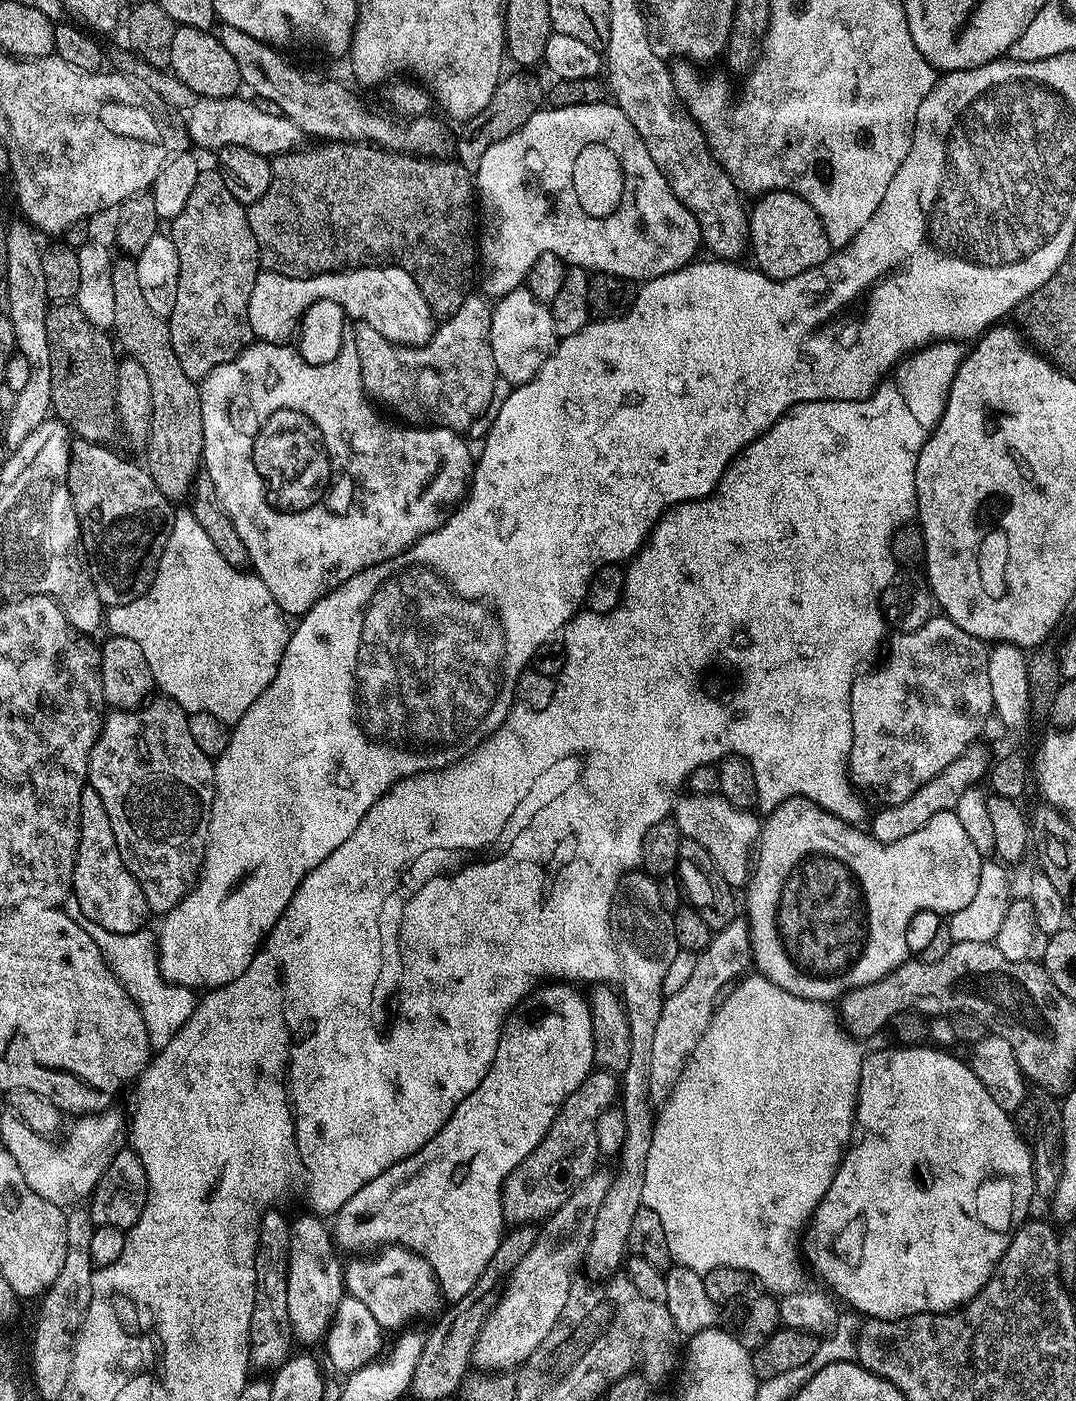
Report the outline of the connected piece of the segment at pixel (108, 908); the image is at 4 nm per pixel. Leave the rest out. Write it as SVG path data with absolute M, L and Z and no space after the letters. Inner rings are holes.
M86 786L80 795L80 837L76 847L76 865L72 875L71 895L76 896L79 915L98 922L114 934L130 934L145 927L144 919L150 916L148 903L130 870L118 854L118 842L114 842L114 830L110 826L110 814L98 798L98 790Z

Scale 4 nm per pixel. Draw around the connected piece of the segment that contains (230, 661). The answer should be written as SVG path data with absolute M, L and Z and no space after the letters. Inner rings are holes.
M190 510L177 511L173 515L172 533L162 550L162 558L156 568L154 582L148 587L146 594L134 598L134 602L126 602L117 608L108 608L106 612L106 628L107 624L109 628L107 631L111 635L130 638L133 642L138 642L138 647L146 658L146 666L150 666L153 685L159 691L161 688L164 691L161 693L167 699L178 702L178 706L182 706L185 712L189 714L193 712L214 714L214 718L218 718L221 724L225 726L234 726L239 722L246 714L248 707L262 695L266 686L272 681L272 676L276 672L276 665L280 663L280 655L284 652L284 647L288 645L290 635L289 625L284 625L284 620L286 621L285 613L280 611L278 602L274 602L274 594L270 594L270 590L266 590L266 582L262 582L260 577L251 571L230 566L230 562L226 562L226 558L222 558L222 554L218 554L214 542L210 542L206 530L202 530L202 526L198 526L198 518L194 518L194 514Z

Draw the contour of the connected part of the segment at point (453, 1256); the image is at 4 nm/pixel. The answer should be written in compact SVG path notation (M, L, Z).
M548 982L529 992L516 1005L515 1014L509 1015L508 1019L504 1021L498 1050L494 1054L492 1065L488 1067L488 1073L482 1078L482 1082L478 1082L475 1090L452 1111L450 1118L442 1126L442 1130L438 1130L438 1134L434 1134L434 1138L430 1138L430 1142L426 1142L426 1146L419 1148L413 1156L408 1156L402 1162L398 1162L382 1174L378 1174L378 1178L366 1182L366 1186L362 1186L362 1190L358 1190L358 1194L354 1194L354 1198L350 1198L347 1205L340 1209L335 1217L335 1220L337 1219L335 1231L338 1233L338 1237L334 1244L337 1249L342 1250L344 1247L346 1251L352 1252L348 1254L360 1254L363 1253L360 1252L363 1248L368 1248L371 1244L408 1248L411 1252L416 1252L422 1258L426 1258L426 1262L430 1262L430 1266L436 1272L436 1279L440 1282L440 1291L449 1301L455 1302L461 1300L463 1296L473 1295L478 1278L486 1270L490 1258L494 1258L494 1250L498 1250L500 1237L506 1231L506 1221L500 1202L500 1188L504 1185L504 1180L520 1165L520 1160L526 1158L526 1154L530 1154L534 1150L534 1146L538 1146L538 1142L542 1142L542 1138L548 1133L548 1128L554 1122L560 1105L571 1092L578 1090L578 1086L582 1086L584 1079L594 1071L596 1051L592 1041L592 1011L585 997L583 1000L572 988L575 987L568 982Z

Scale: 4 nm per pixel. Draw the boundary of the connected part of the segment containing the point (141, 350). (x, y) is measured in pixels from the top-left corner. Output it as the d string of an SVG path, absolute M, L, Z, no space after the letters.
M124 254L112 261L112 281L114 282L114 322L111 331L116 332L115 339L120 339L119 347L125 348L127 355L146 370L146 378L150 381L150 398L152 399L152 425L146 451L148 461L146 467L149 474L154 478L158 490L173 502L187 497L191 493L196 477L201 475L202 461L204 458L204 435L202 434L202 402L200 401L200 389L197 381L186 378L182 366L178 362L178 354L174 354L174 346L170 342L170 330L167 319L154 310L146 302L142 294L142 286L138 286L138 270L133 257Z

